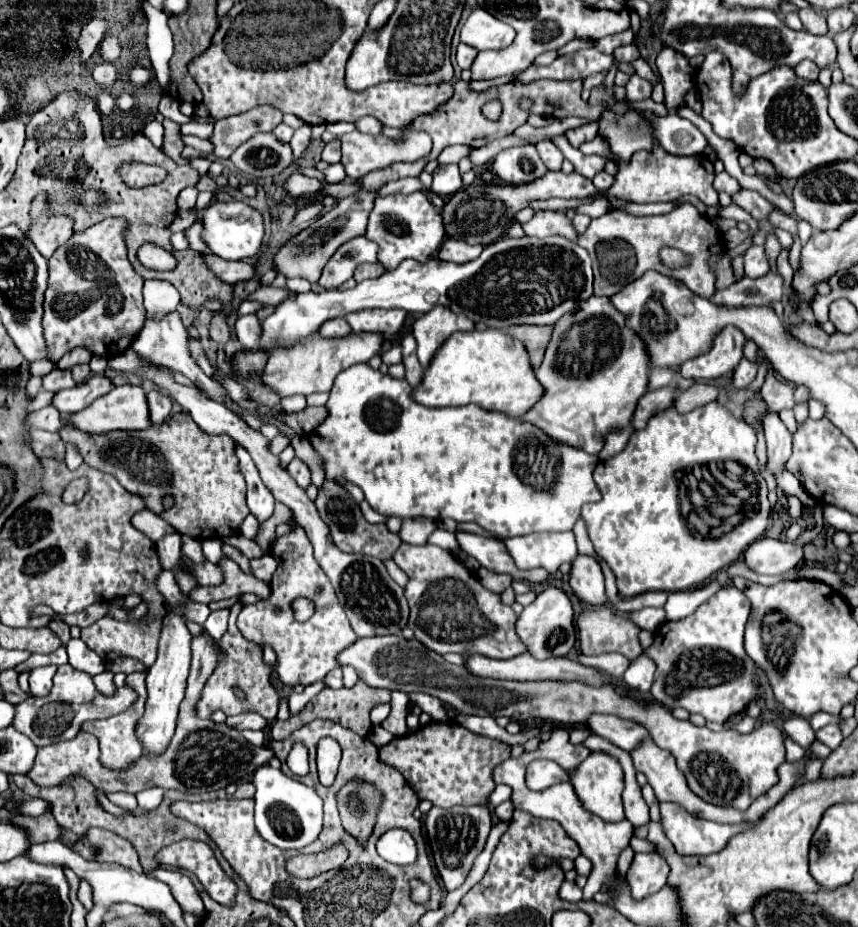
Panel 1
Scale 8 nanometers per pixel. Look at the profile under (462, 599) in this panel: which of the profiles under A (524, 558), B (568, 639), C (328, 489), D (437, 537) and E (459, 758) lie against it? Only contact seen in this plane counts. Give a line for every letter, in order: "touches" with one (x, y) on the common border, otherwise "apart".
A: apart
B: touches (518, 636)
C: touches (396, 550)
D: touches (442, 548)
E: apart

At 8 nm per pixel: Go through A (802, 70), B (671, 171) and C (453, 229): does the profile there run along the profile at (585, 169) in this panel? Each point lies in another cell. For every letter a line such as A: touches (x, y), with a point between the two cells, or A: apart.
A: apart
B: touches (592, 154)
C: touches (582, 175)

